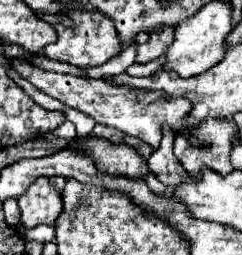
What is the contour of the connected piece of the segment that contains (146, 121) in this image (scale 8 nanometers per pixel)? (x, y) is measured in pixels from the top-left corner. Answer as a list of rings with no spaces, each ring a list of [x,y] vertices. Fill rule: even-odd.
[[[27,68],[27,78],[35,86],[41,86],[41,90],[45,94],[53,96],[55,100],[95,118],[99,124],[113,126],[129,136],[141,138],[143,142],[147,142],[153,148],[157,148],[161,142],[161,126],[163,124],[169,124],[173,132],[183,132],[183,134],[189,128],[185,124],[189,104],[187,104],[187,100],[181,100],[181,98],[165,100],[165,96],[161,96],[161,92],[139,92],[137,94],[131,88],[111,86],[105,80],[79,78],[79,76],[71,76],[71,74],[57,74],[57,72],[47,72],[41,68],[33,68],[33,72],[29,72],[29,68]]]

